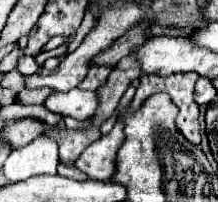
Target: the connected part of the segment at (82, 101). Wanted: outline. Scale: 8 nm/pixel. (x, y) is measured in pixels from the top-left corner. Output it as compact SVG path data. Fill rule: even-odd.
M72 89L68 93L54 93L44 103L50 111L70 115L74 119L92 119L98 111L98 95L94 91Z

